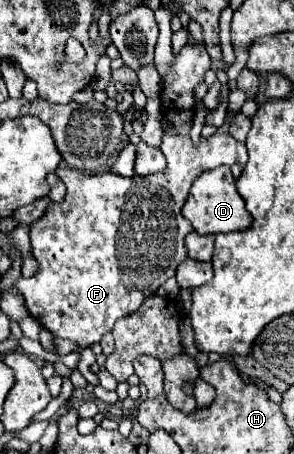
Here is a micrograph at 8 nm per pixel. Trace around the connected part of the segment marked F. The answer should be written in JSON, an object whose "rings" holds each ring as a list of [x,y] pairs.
{"rings":[[[168,22],[160,24],[160,36],[156,44],[154,64],[162,78],[160,100],[164,108],[164,120],[168,120],[172,126],[170,132],[164,132],[162,144],[160,144],[168,160],[166,170],[150,176],[122,178],[112,172],[88,174],[88,172],[80,172],[60,164],[56,174],[66,184],[66,190],[68,190],[66,200],[62,204],[50,204],[46,216],[30,225],[30,244],[32,255],[38,262],[38,270],[30,278],[20,278],[16,282],[16,290],[24,296],[30,316],[34,316],[54,336],[76,342],[78,348],[88,348],[94,342],[100,342],[104,334],[112,332],[118,318],[124,318],[136,312],[142,306],[142,302],[162,286],[162,282],[166,282],[176,274],[176,266],[188,254],[184,246],[184,238],[186,234],[192,232],[190,222],[182,216],[180,210],[198,174],[202,174],[204,170],[212,170],[220,164],[226,164],[230,166],[232,174],[238,178],[246,166],[246,160],[248,160],[246,146],[234,140],[230,134],[212,134],[208,138],[200,138],[198,146],[190,138],[194,106],[196,106],[194,88],[204,80],[204,74],[210,68],[210,56],[204,48],[200,24],[188,22],[188,32],[192,42],[188,42],[178,52],[178,56],[172,54],[172,44],[170,44],[172,30],[168,30]]]}

